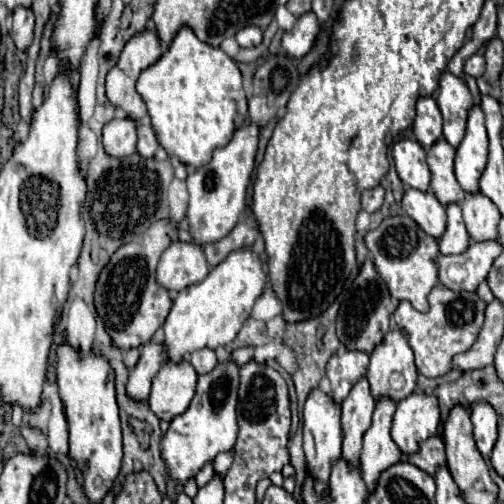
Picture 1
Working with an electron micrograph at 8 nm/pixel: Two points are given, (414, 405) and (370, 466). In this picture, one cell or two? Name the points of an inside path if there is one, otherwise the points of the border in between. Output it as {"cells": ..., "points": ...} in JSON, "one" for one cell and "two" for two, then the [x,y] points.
{"cells":"two","points":[[396,403],[396,412],[393,416],[390,435],[405,458]]}

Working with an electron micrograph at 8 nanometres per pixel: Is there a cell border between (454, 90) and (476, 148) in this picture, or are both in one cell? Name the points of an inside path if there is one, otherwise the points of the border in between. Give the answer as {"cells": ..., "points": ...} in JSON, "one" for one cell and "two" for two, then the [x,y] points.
{"cells":"two","points":[[456,149],[459,147],[459,144],[461,144],[461,140],[463,140],[463,138],[465,137],[469,112],[471,112],[472,107],[474,106]]}

